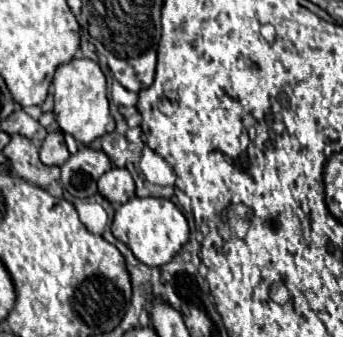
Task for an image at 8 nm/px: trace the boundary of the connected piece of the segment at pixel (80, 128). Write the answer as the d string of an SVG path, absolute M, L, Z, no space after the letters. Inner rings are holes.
M74 58L68 64L56 68L54 74L54 118L62 132L72 134L80 144L90 146L96 138L110 134L116 122L108 108L106 78L96 62L88 58Z

